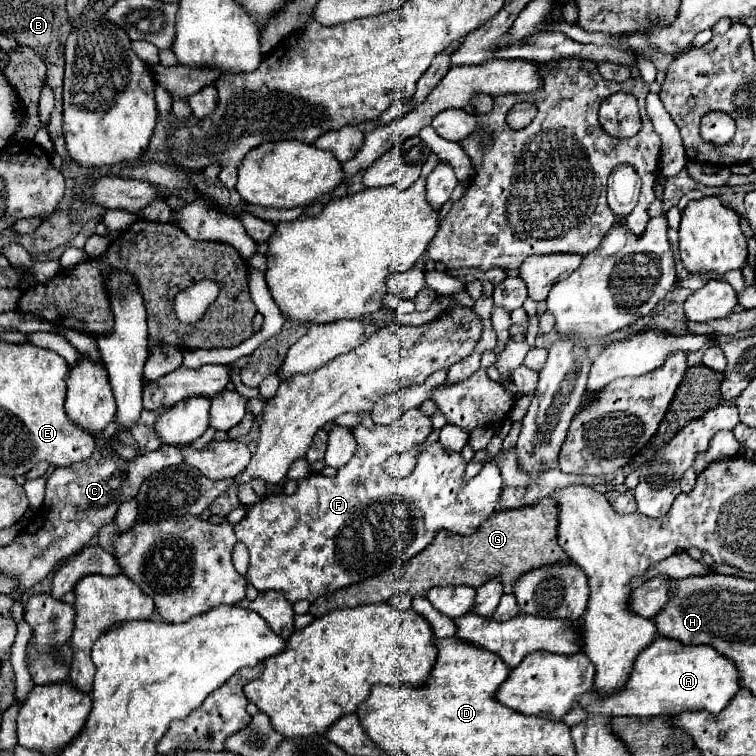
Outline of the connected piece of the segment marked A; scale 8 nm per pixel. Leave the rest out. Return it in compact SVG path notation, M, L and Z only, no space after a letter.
M655 638L633 662L623 690L611 696L597 696L591 688L577 702L589 714L603 716L675 716L687 710L707 710L717 714L737 694L737 668L717 650L707 646L685 646L671 638Z

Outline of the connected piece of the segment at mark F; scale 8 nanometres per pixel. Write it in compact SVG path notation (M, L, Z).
M419 408L407 410L389 426L375 424L373 428L365 428L359 424L353 428L353 436L359 448L355 450L353 458L339 468L337 476L325 478L321 474L309 474L303 480L297 480L297 490L293 494L271 494L253 504L247 516L239 524L235 524L237 540L245 542L249 548L247 580L259 592L265 592L265 588L277 588L279 592L285 592L285 598L289 602L315 602L327 592L347 588L391 566L399 566L411 560L415 554L427 548L429 542L433 542L439 530L449 530L465 536L473 534L479 524L485 522L489 514L493 514L501 496L503 480L499 468L495 462L485 462L483 470L475 478L465 482L467 462L463 460L461 452L449 452L439 442L423 446L429 434L431 418L425 416Z

